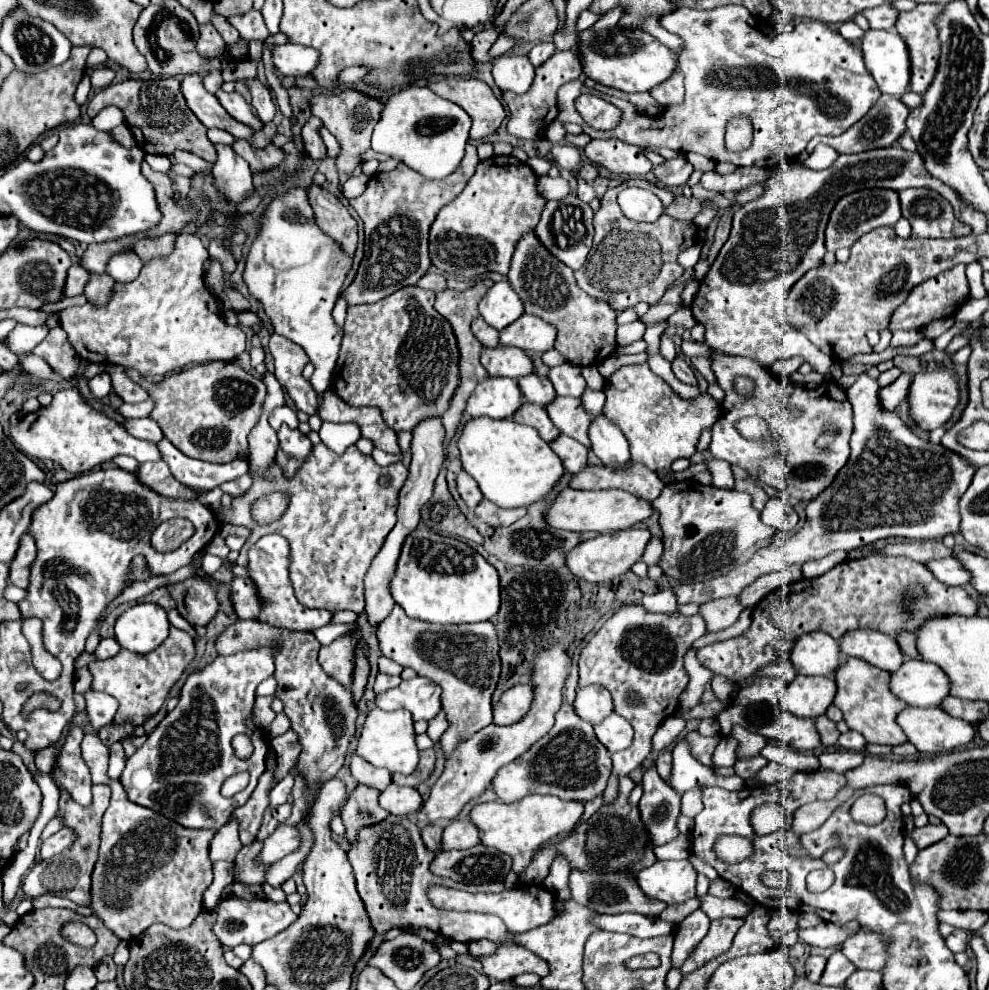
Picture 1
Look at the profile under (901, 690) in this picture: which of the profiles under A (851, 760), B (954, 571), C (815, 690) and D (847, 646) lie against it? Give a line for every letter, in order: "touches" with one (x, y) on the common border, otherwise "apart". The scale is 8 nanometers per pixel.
A: apart
B: apart
C: apart
D: touches (898, 667)

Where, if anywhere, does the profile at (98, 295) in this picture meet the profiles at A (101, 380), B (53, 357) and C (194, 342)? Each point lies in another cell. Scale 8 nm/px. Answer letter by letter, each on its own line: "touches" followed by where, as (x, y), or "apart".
A: apart
B: apart
C: touches (107, 297)

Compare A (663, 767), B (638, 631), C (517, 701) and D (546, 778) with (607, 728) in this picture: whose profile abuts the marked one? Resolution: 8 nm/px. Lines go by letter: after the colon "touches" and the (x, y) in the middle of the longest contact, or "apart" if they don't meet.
A: apart
B: touches (630, 726)
C: apart
D: touches (599, 740)

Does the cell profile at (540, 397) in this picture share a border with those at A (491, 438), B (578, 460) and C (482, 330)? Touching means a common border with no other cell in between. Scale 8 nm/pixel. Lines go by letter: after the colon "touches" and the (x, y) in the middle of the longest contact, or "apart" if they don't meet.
A: apart
B: apart
C: apart

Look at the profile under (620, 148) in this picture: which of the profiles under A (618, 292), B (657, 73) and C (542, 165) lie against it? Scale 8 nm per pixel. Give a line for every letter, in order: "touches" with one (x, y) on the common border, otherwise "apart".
A: touches (633, 178)
B: apart
C: apart

